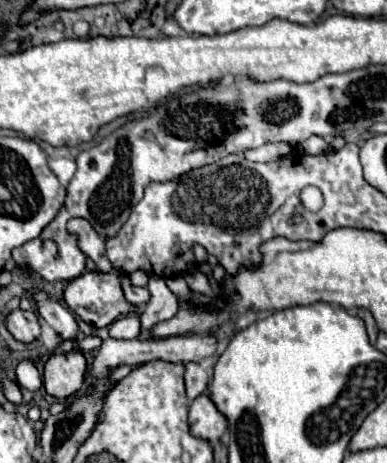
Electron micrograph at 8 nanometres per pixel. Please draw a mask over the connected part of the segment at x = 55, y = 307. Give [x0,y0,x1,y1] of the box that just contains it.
[34,292,78,340]

